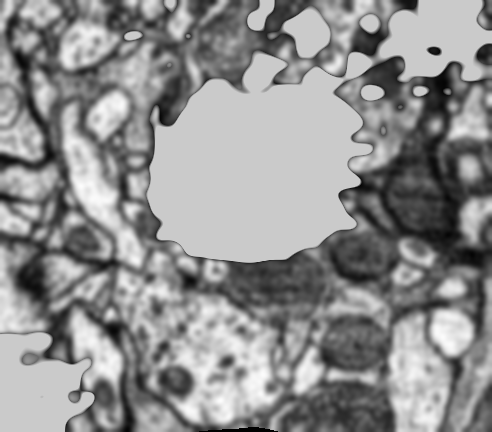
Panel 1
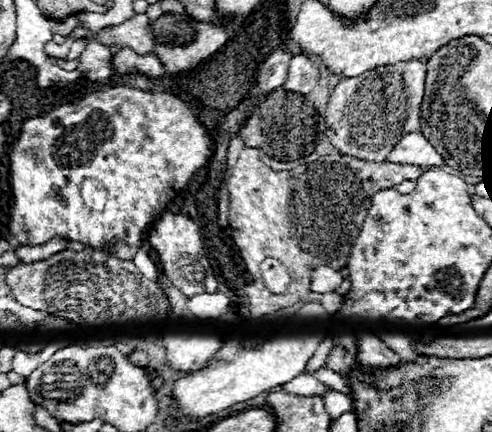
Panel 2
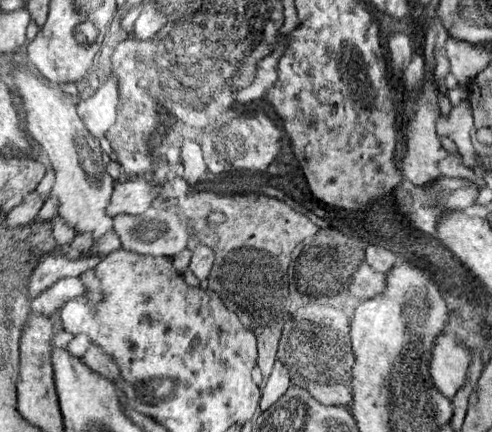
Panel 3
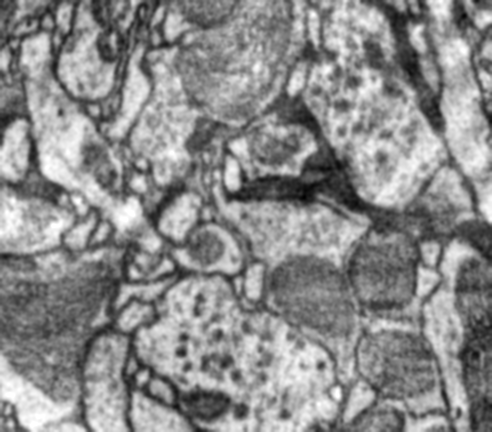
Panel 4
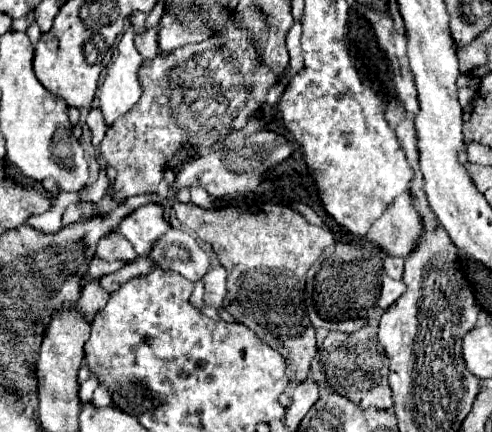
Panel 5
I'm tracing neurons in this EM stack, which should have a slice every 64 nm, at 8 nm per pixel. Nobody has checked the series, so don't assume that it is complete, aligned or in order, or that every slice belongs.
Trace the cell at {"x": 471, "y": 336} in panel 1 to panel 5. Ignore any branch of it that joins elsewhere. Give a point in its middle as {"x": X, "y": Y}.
{"x": 485, "y": 349}

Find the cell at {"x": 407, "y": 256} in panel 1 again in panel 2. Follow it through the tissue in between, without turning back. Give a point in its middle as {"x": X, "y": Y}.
{"x": 272, "y": 75}

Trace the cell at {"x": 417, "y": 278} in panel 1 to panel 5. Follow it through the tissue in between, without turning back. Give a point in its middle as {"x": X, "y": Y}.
{"x": 392, "y": 289}

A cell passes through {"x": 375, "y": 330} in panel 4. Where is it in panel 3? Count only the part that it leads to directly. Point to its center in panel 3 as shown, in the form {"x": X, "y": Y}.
{"x": 313, "y": 348}

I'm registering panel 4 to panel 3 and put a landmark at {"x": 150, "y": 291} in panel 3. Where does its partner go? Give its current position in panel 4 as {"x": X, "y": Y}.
{"x": 209, "y": 315}

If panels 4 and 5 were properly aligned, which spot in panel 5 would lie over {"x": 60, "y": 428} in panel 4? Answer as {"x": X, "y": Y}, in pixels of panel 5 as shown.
{"x": 16, "y": 428}

